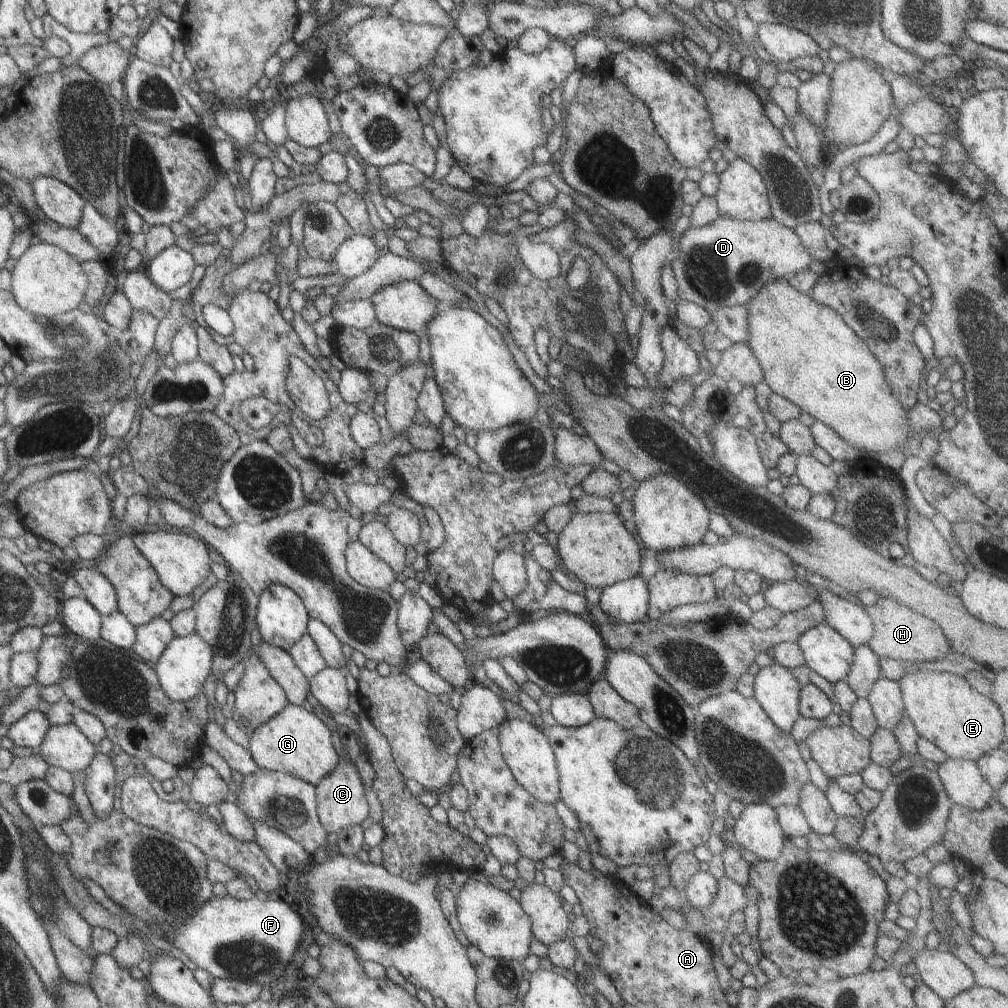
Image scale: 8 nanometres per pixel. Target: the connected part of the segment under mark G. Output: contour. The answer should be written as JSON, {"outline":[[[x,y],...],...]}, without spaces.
{"outline":[[[287,703],[275,716],[253,729],[246,749],[257,768],[285,773],[315,786],[338,761],[329,736],[330,731],[313,712]]]}

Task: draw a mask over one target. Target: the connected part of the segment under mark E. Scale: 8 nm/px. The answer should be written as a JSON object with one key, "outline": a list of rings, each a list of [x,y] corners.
{"outline":[[[913,669],[897,682],[902,696],[903,713],[914,724],[915,732],[935,743],[946,757],[977,760],[1004,740],[1003,719],[995,703],[975,692],[959,675]]]}

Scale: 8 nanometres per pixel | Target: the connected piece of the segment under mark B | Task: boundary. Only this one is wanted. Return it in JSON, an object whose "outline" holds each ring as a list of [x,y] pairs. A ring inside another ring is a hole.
{"outline":[[[769,280],[762,287],[759,288],[759,292],[756,293],[749,301],[744,304],[748,308],[748,326],[747,328],[747,346],[753,353],[753,356],[757,359],[759,366],[762,370],[762,380],[769,386],[771,393],[778,394],[783,398],[789,400],[799,408],[800,412],[807,412],[811,418],[815,421],[821,421],[829,428],[833,429],[835,434],[838,434],[847,444],[859,450],[865,451],[867,455],[869,453],[881,453],[882,451],[898,450],[903,454],[904,458],[910,456],[904,454],[902,451],[902,445],[907,438],[913,436],[913,433],[917,433],[920,437],[924,435],[921,432],[914,432],[912,426],[909,426],[907,421],[904,421],[904,417],[908,413],[909,408],[904,407],[900,400],[892,393],[890,386],[884,377],[883,367],[877,359],[874,359],[869,347],[849,328],[845,321],[829,307],[817,304],[808,294],[797,292],[791,288],[791,285],[787,280]]]}

